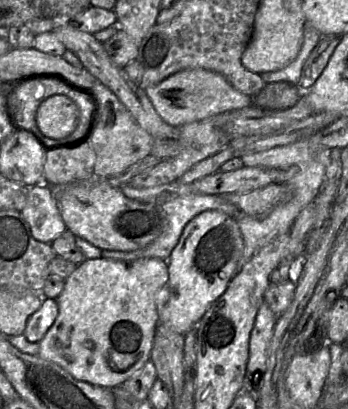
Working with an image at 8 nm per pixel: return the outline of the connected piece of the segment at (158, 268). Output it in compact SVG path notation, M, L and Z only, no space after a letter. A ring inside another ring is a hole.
M100 257L95 259L86 259L80 264L77 264L76 269L64 280L64 288L55 300L58 306L58 315L52 326L39 342L38 356L59 365L77 380L108 389L115 389L116 387L122 386L122 384L135 372L141 369L146 362L150 361L155 330L158 324L158 312L155 303L155 296L167 283L168 278L167 263L165 260L160 258L139 258L133 261L124 261Z

